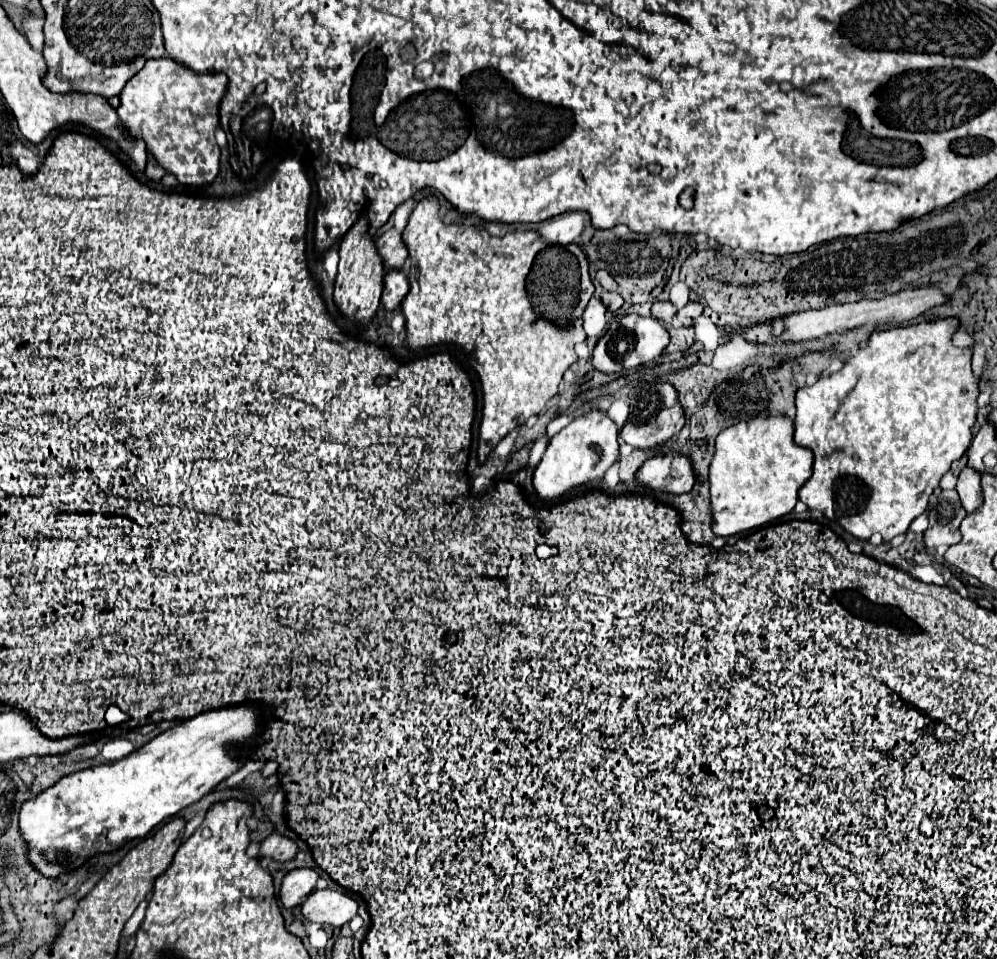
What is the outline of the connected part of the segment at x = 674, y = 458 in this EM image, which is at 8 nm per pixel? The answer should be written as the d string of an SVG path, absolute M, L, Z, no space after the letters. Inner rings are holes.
M668 452L648 458L644 466L638 470L636 480L652 490L684 494L692 490L696 476L694 476L692 460L688 456Z

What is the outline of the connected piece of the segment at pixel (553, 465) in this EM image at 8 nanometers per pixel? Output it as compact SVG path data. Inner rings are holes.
M592 408L584 416L572 420L554 438L534 470L534 488L542 500L554 500L568 494L572 488L598 482L604 472L618 458L618 428L610 416L598 408Z

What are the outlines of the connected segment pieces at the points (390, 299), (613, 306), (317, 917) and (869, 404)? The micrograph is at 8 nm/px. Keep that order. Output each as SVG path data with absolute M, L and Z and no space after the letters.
M390 270L384 276L384 292L382 292L382 304L386 306L386 310L396 310L404 294L408 294L408 276L402 270Z
M602 292L602 302L606 304L606 308L610 312L616 312L624 304L624 300L618 296L618 292Z
M326 888L326 890L314 890L304 900L300 912L310 922L340 928L342 924L350 922L356 916L358 904L352 896Z
M944 318L944 320L932 320L932 322L920 322L914 326L898 326L898 328L890 328L890 330L880 330L880 332L872 332L870 338L866 340L864 346L860 346L860 350L850 356L844 366L830 374L830 376L820 376L820 380L814 386L804 386L796 392L796 432L794 432L794 440L800 446L808 446L814 452L814 474L806 480L806 484L800 488L800 500L812 508L812 510L822 510L824 516L828 520L838 522L844 530L848 530L850 534L854 534L860 540L868 540L872 534L882 534L882 538L886 542L890 542L892 538L904 534L910 526L910 522L920 516L926 506L928 506L928 498L934 492L934 488L938 486L940 478L950 470L952 462L962 458L966 448L972 442L972 428L976 424L976 416L978 416L978 378L974 376L972 368L970 368L970 360L972 360L972 348L956 348L952 344L952 336L954 332L960 328L960 320L958 318Z

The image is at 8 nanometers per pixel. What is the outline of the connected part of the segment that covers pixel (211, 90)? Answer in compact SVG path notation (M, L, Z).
M172 58L148 60L120 92L122 104L118 116L130 136L142 138L148 144L148 152L156 156L166 172L176 174L180 184L210 184L220 166L220 148L214 140L214 130L218 128L218 104L226 92L226 82L224 74L192 74L186 66L172 62Z

